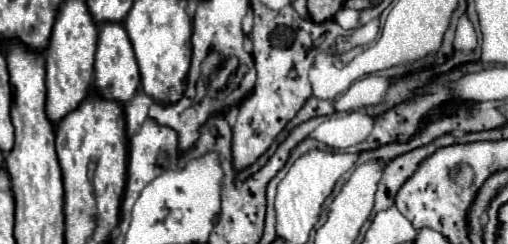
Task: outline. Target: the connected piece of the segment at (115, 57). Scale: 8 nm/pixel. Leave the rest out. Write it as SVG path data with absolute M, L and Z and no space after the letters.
M104 22L104 24L100 24L96 62L94 62L94 88L104 98L114 98L122 104L126 104L140 88L138 64L136 64L136 58L134 58L132 42L130 42L122 22Z

